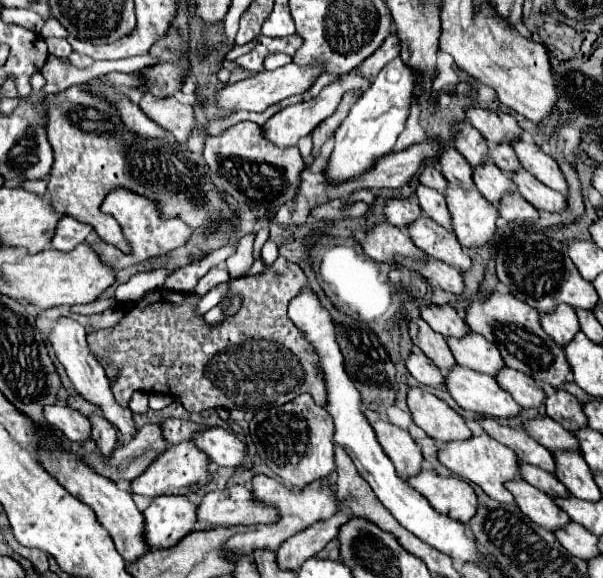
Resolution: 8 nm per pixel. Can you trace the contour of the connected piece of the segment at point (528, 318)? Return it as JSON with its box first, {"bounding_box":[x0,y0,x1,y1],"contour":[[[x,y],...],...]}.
{"bounding_box":[464,291,570,387],"contour":[[[492,291],[488,297],[470,303],[464,321],[474,333],[484,335],[492,345],[496,345],[506,367],[522,371],[534,381],[548,383],[550,387],[560,387],[562,383],[566,383],[570,367],[564,359],[564,351],[550,335],[544,333],[544,329],[540,327],[540,315],[530,305],[518,301],[508,293]]]}

